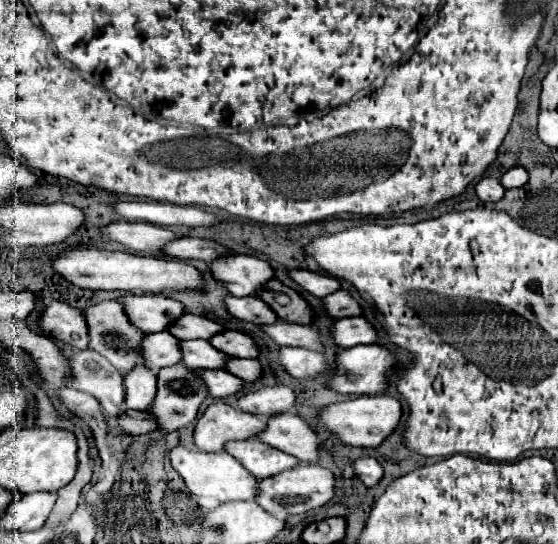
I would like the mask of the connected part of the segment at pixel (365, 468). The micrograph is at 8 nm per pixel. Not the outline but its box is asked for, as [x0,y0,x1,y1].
[355,458,383,488]

